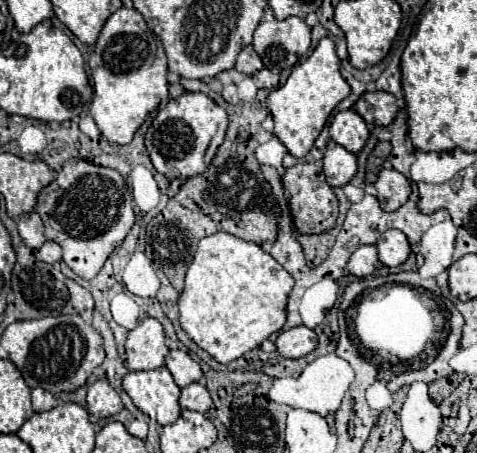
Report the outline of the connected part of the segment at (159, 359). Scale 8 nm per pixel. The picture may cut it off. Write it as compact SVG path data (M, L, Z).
M145 318L139 326L129 330L125 340L129 370L155 370L165 364L169 348L165 346L163 326L155 318Z

